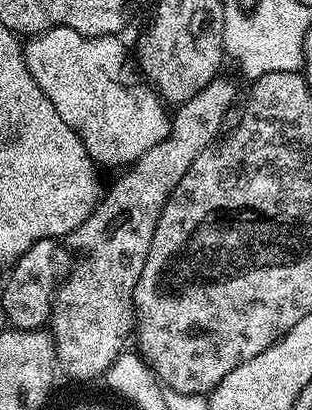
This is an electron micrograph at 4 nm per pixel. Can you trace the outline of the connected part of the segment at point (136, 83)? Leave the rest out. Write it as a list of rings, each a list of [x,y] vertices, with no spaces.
[[[56,27],[50,31],[42,32],[33,35],[23,45],[24,61],[27,69],[30,70],[31,77],[38,83],[39,88],[48,97],[50,102],[53,102],[58,116],[78,134],[78,138],[86,146],[88,157],[97,165],[103,166],[105,164],[108,168],[119,169],[121,166],[131,166],[136,163],[138,158],[142,158],[142,154],[146,154],[146,150],[150,150],[150,146],[158,146],[158,142],[162,142],[169,134],[169,126],[171,124],[171,117],[163,100],[157,95],[155,89],[141,76],[141,73],[135,68],[132,63],[129,51],[126,52],[125,46],[119,41],[120,38],[115,36],[84,36],[78,34],[77,31],[70,30],[69,27]]]

